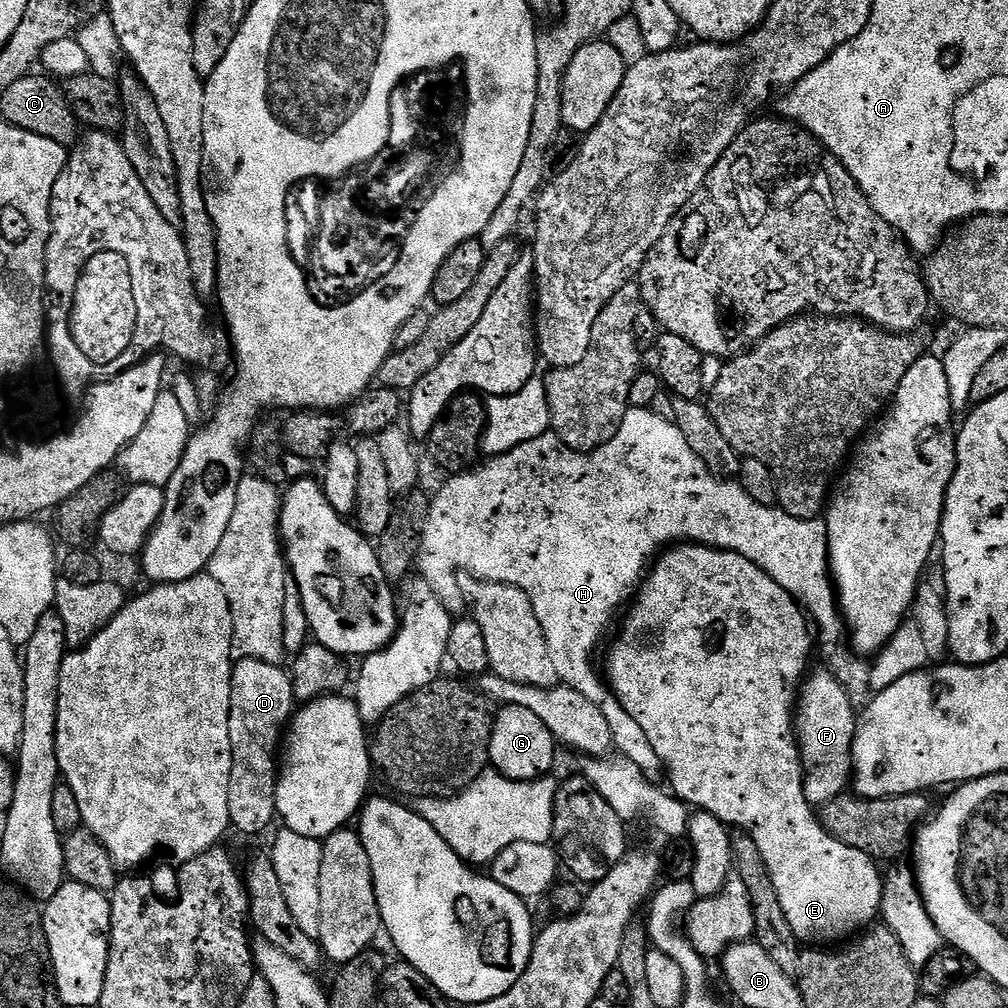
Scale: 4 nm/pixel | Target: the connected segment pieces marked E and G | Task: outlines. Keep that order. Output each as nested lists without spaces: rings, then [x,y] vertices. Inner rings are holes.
[[[684,542],[679,546],[669,547],[655,561],[654,567],[647,573],[639,589],[635,604],[620,641],[612,648],[612,657],[608,660],[607,679],[610,681],[611,691],[615,692],[622,702],[626,714],[630,714],[630,718],[634,718],[638,726],[642,726],[650,746],[654,746],[654,754],[658,754],[666,773],[666,780],[672,783],[671,791],[676,799],[683,800],[693,809],[709,812],[726,826],[740,828],[736,830],[746,834],[754,842],[754,846],[758,846],[758,854],[762,854],[762,862],[766,862],[766,870],[770,870],[770,882],[774,882],[778,902],[782,902],[782,914],[786,914],[790,930],[794,930],[794,934],[801,942],[840,940],[843,936],[851,937],[867,929],[875,921],[872,919],[875,916],[877,919],[881,915],[880,903],[884,897],[884,882],[882,872],[876,869],[879,868],[877,861],[862,854],[862,850],[854,850],[854,846],[838,842],[838,838],[829,834],[804,793],[804,765],[800,762],[794,713],[798,708],[798,689],[809,671],[808,655],[811,654],[812,648],[814,652],[814,632],[810,627],[809,617],[802,611],[800,603],[786,590],[782,590],[782,586],[778,586],[778,582],[774,582],[770,574],[766,574],[761,568],[754,566],[754,562],[742,558],[737,552],[705,548],[702,544]]]
[[[506,704],[499,711],[495,713],[492,721],[492,737],[488,751],[491,767],[507,780],[531,782],[547,777],[551,773],[548,771],[556,764],[558,741],[546,726],[546,722],[542,722],[542,718],[534,714],[534,710],[526,710],[526,706]]]

